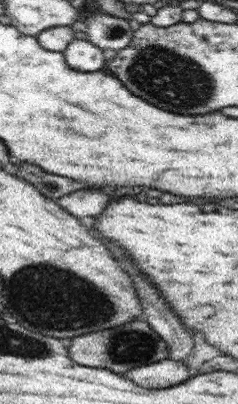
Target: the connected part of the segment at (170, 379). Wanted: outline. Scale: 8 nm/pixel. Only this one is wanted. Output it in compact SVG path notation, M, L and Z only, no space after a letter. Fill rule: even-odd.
M166 358L150 366L140 366L136 370L130 370L128 378L132 378L138 386L144 386L144 388L166 388L188 380L190 370L184 362Z

